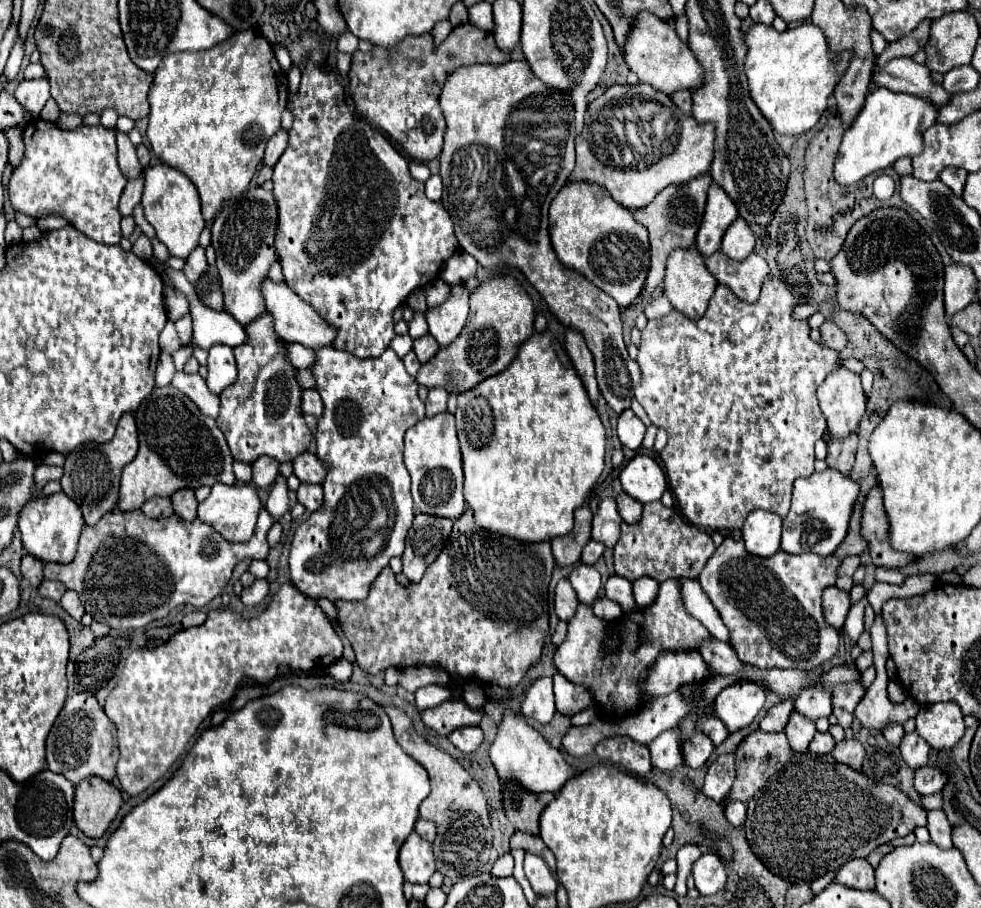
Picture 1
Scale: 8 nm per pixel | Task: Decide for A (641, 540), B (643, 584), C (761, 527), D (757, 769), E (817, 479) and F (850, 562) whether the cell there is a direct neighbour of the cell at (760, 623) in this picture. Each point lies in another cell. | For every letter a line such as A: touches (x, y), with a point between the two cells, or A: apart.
A: touches (706, 562)
B: apart
C: touches (756, 555)
D: apart
E: touches (805, 551)
F: touches (836, 568)

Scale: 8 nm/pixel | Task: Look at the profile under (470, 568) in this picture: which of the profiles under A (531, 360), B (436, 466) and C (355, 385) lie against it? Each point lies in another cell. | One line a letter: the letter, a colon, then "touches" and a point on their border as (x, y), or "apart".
A: touches (501, 535)
B: touches (460, 515)
C: touches (368, 591)

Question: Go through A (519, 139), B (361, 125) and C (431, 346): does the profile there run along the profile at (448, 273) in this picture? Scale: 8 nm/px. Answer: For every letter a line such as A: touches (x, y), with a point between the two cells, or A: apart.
A: touches (469, 255)
B: touches (446, 260)
C: apart

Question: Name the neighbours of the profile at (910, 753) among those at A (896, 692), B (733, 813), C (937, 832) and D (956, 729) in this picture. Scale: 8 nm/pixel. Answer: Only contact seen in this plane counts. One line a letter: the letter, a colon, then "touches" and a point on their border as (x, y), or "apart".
A: apart
B: apart
C: apart
D: touches (923, 739)

